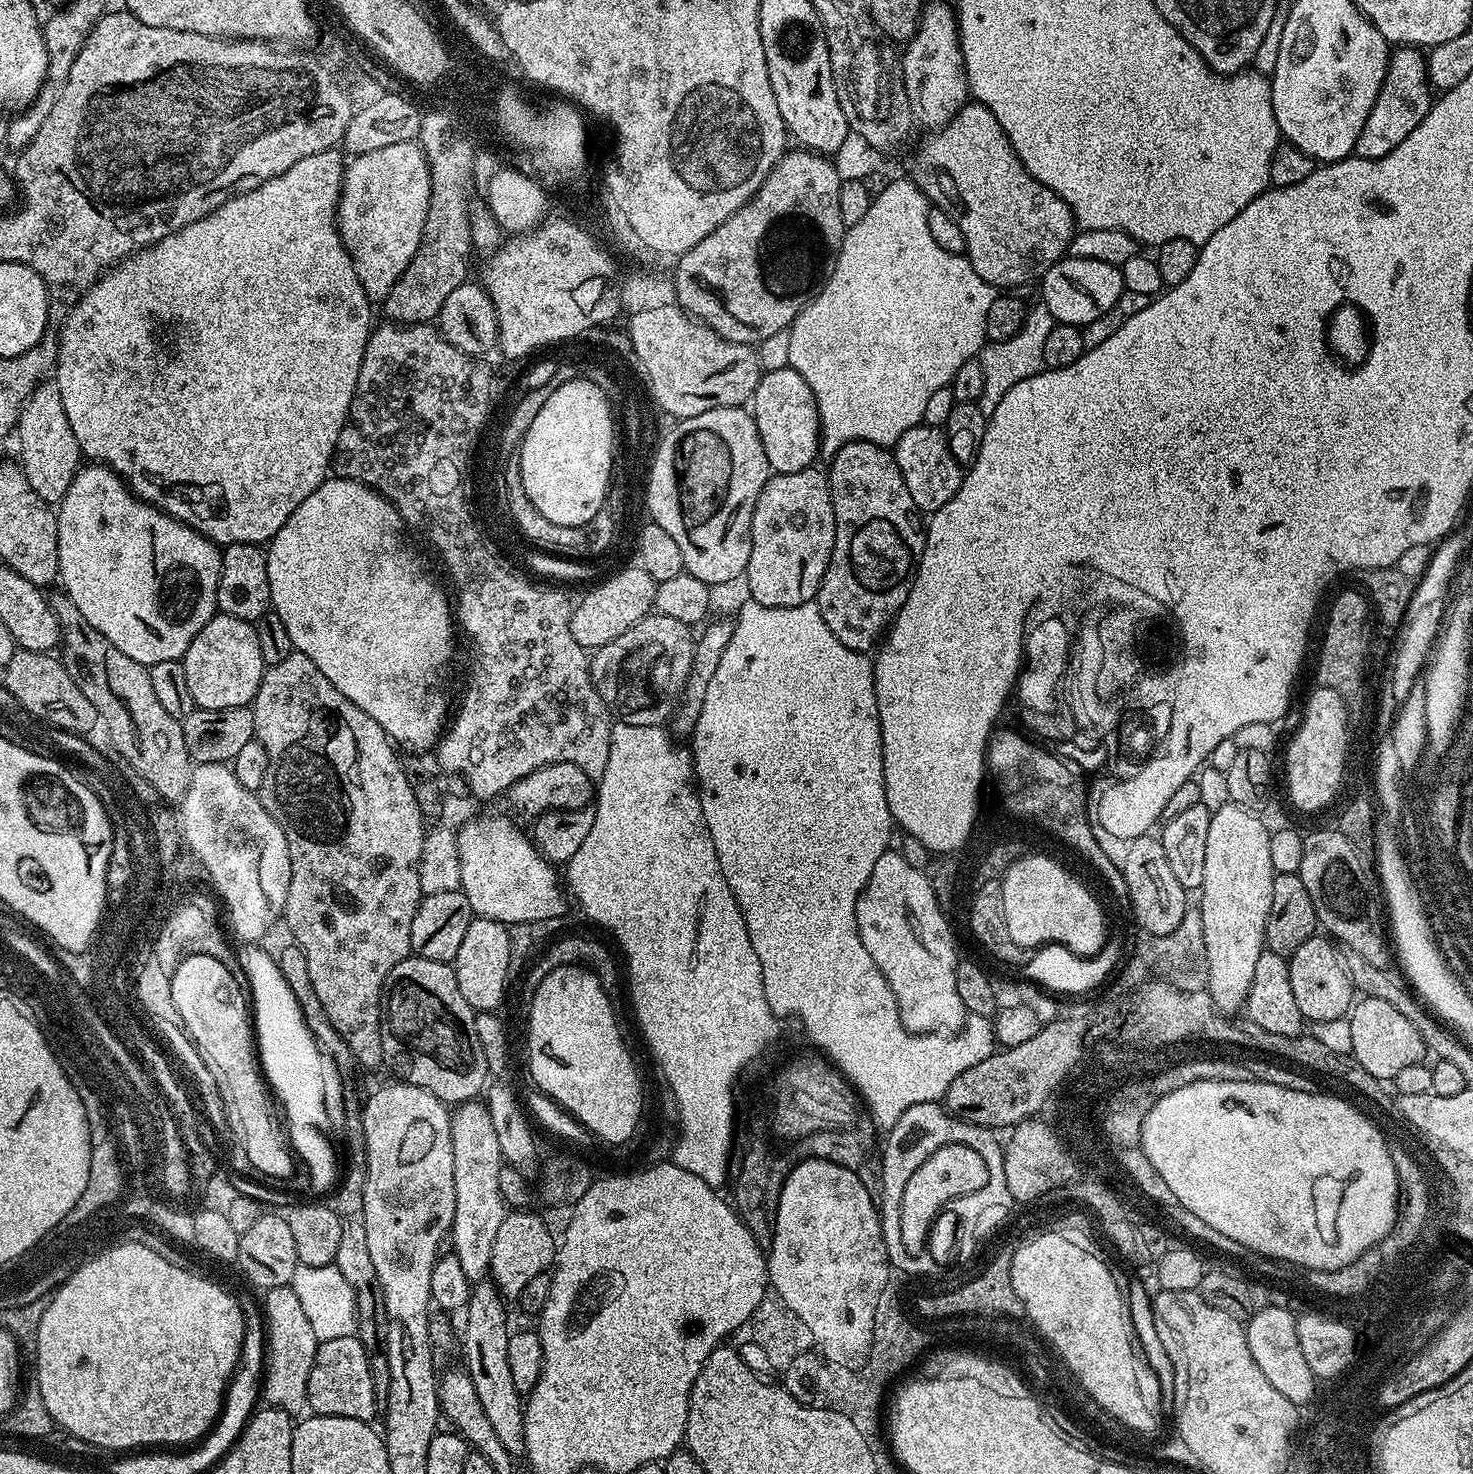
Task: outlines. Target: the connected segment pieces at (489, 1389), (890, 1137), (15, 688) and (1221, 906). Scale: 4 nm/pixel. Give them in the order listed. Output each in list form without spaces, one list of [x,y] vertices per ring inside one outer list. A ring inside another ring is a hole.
[[[485,1278],[472,1284],[468,1297],[468,1306],[462,1313],[464,1319],[464,1362],[462,1368],[468,1372],[470,1381],[477,1391],[482,1409],[502,1446],[513,1458],[523,1457],[524,1450],[524,1405],[521,1393],[514,1386],[510,1374],[510,1358],[506,1358],[508,1349],[508,1312],[504,1309],[505,1297],[501,1296],[491,1279]]]
[[[934,1100],[918,1102],[916,1106],[910,1106],[910,1110],[906,1110],[906,1114],[902,1114],[902,1118],[898,1118],[898,1122],[894,1122],[892,1129],[883,1137],[882,1147],[878,1152],[883,1173],[883,1193],[878,1203],[882,1238],[886,1242],[891,1267],[901,1268],[904,1272],[928,1272],[934,1268],[930,1255],[913,1254],[910,1250],[906,1250],[902,1242],[902,1214],[900,1211],[906,1182],[910,1182],[910,1174],[914,1174],[914,1136],[942,1134],[942,1109],[944,1109],[943,1103]],[[883,1144],[884,1149],[882,1149]]]
[[[16,651],[10,662],[3,665],[2,684],[19,707],[22,706],[30,715],[45,720],[45,725],[63,728],[65,732],[88,734],[88,731],[98,724],[96,708],[90,698],[86,698],[86,694],[78,690],[74,678],[70,678],[63,663],[54,657],[55,655],[46,652]]]
[[[1229,803],[1222,810],[1212,813],[1210,834],[1206,838],[1206,874],[1199,893],[1198,919],[1204,925],[1204,958],[1207,992],[1221,1013],[1236,1014],[1245,1007],[1248,991],[1254,982],[1254,966],[1266,951],[1264,931],[1270,914],[1270,898],[1274,898],[1276,871],[1270,862],[1270,828],[1259,820],[1255,811]]]

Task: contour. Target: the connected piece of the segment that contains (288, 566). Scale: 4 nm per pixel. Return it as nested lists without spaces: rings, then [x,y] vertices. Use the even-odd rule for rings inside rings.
[[[333,475],[324,480],[322,486],[318,486],[318,490],[314,490],[314,494],[310,494],[310,498],[306,498],[306,502],[302,502],[302,506],[298,506],[298,510],[294,510],[290,518],[286,518],[286,526],[282,526],[282,530],[278,530],[276,537],[267,545],[271,611],[282,618],[287,632],[290,633],[293,649],[306,654],[306,658],[310,658],[310,662],[314,662],[314,666],[318,666],[318,670],[322,670],[322,674],[326,674],[326,678],[330,678],[330,682],[334,682],[334,686],[338,686],[338,690],[342,690],[342,694],[346,694],[346,698],[350,698],[350,702],[358,706],[358,710],[370,714],[370,718],[374,718],[374,722],[382,726],[389,740],[397,745],[405,744],[406,747],[413,748],[416,751],[413,753],[424,754],[420,752],[426,751],[428,747],[429,751],[439,741],[450,716],[448,700],[444,697],[443,690],[428,688],[428,684],[434,683],[444,664],[451,662],[452,655],[456,652],[458,628],[454,623],[454,604],[449,593],[448,596],[444,593],[443,586],[428,573],[423,558],[404,541],[404,532],[406,533],[406,525],[400,517],[400,511],[375,488],[357,480],[347,480],[345,476]]]

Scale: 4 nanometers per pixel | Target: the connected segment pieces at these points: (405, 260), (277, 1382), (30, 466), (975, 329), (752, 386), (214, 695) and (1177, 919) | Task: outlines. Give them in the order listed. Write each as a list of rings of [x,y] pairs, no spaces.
[[[397,142],[395,146],[382,146],[382,150],[370,150],[370,154],[351,157],[340,188],[340,202],[336,205],[336,219],[344,248],[358,270],[358,278],[369,300],[383,302],[394,290],[394,282],[402,278],[406,266],[414,258],[420,245],[422,230],[426,226],[426,210],[430,206],[430,165],[416,142]]]
[[[291,1285],[269,1288],[263,1296],[262,1316],[266,1327],[266,1347],[262,1365],[262,1398],[269,1407],[297,1414],[301,1408],[303,1411],[307,1403],[310,1370],[313,1369],[319,1340]]]
[[[47,380],[32,392],[30,400],[24,404],[22,411],[20,411],[19,422],[14,434],[16,439],[18,438],[20,446],[20,458],[18,458],[20,467],[30,486],[32,486],[32,490],[47,504],[59,505],[61,498],[69,489],[70,482],[76,476],[77,469],[81,467],[82,453],[80,443],[74,435],[74,430],[70,427],[69,418],[66,417],[66,410],[55,381]]]
[[[892,178],[882,194],[873,196],[870,210],[866,210],[866,215],[859,222],[847,225],[842,250],[838,254],[838,262],[834,262],[834,270],[830,274],[830,278],[821,286],[820,293],[794,317],[787,329],[790,338],[788,367],[794,369],[798,374],[802,374],[802,378],[806,378],[806,386],[810,386],[818,406],[821,457],[831,458],[836,455],[838,449],[855,440],[865,440],[871,444],[881,444],[884,448],[891,449],[898,442],[898,438],[902,438],[902,434],[906,434],[906,430],[917,428],[923,421],[927,400],[937,390],[949,387],[954,374],[958,374],[962,362],[977,359],[981,348],[986,343],[984,334],[986,314],[997,298],[997,289],[980,277],[978,270],[974,270],[967,255],[950,254],[950,250],[942,250],[942,246],[938,246],[938,242],[934,242],[934,237],[930,235],[929,207],[926,194],[913,180]]]
[[[676,304],[653,308],[645,312],[645,315],[633,315],[632,321],[633,342],[642,353],[644,372],[650,378],[665,415],[672,415],[673,419],[681,420],[697,417],[709,409],[741,407],[751,399],[762,375],[757,351],[751,345],[723,339],[704,321],[689,316]]]
[[[223,614],[213,616],[202,630],[198,630],[182,663],[190,698],[194,698],[197,708],[206,710],[230,710],[230,706],[251,705],[266,667],[262,649],[258,646],[255,623]]]
[[[1159,835],[1139,836],[1127,841],[1125,848],[1128,849],[1124,852],[1122,869],[1129,888],[1130,912],[1136,915],[1149,937],[1170,935],[1189,915],[1189,893],[1170,871],[1170,861],[1166,858],[1166,850],[1162,850]]]

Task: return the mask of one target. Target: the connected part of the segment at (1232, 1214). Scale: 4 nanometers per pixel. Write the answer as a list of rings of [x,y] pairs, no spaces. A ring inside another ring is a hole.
[[[1252,1080],[1244,1082],[1234,1081],[1192,1081],[1189,1085],[1182,1086],[1170,1093],[1166,1093],[1161,1097],[1155,1106],[1145,1116],[1144,1124],[1141,1126],[1141,1147],[1144,1148],[1147,1158],[1150,1160],[1154,1170],[1161,1176],[1162,1181],[1166,1182],[1166,1186],[1170,1186],[1170,1191],[1182,1202],[1191,1217],[1206,1222],[1206,1226],[1210,1226],[1214,1230],[1218,1230],[1218,1234],[1226,1234],[1226,1238],[1230,1238],[1234,1242],[1238,1242],[1241,1249],[1249,1248],[1252,1252],[1257,1252],[1257,1257],[1267,1258],[1277,1262],[1287,1262],[1296,1264],[1300,1270],[1322,1270],[1332,1271],[1338,1270],[1339,1267],[1350,1265],[1360,1255],[1365,1254],[1368,1248],[1374,1248],[1381,1240],[1387,1239],[1392,1232],[1392,1228],[1396,1225],[1398,1211],[1398,1187],[1394,1162],[1391,1161],[1391,1156],[1388,1153],[1387,1143],[1384,1140],[1383,1133],[1372,1123],[1367,1115],[1364,1116],[1352,1104],[1347,1104],[1344,1100],[1339,1100],[1336,1096],[1323,1096],[1323,1091],[1317,1090],[1312,1093],[1302,1093],[1297,1090],[1290,1090],[1284,1086],[1268,1085],[1266,1082]]]

